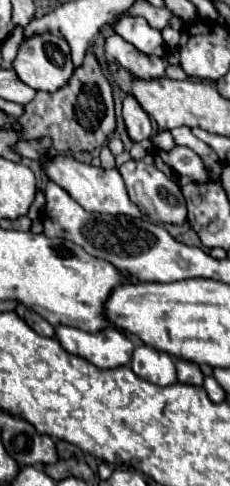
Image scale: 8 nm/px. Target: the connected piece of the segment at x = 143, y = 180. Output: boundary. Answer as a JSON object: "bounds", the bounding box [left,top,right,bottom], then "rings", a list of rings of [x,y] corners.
{"bounds":[119,161,187,225],"rings":[[[127,161],[119,167],[119,173],[127,185],[127,193],[129,199],[145,213],[149,215],[153,221],[161,221],[161,223],[171,223],[171,225],[183,225],[187,221],[187,205],[185,205],[185,197],[181,193],[181,187],[177,183],[173,183],[165,173],[161,173],[157,167],[153,167],[153,163],[145,163],[145,161]]]}

